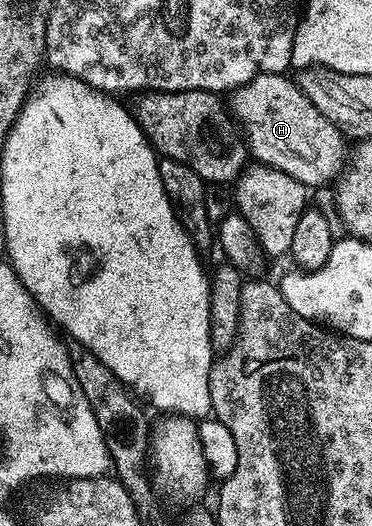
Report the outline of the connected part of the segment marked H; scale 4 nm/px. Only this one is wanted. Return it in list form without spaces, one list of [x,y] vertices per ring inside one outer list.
[[[286,74],[256,76],[229,95],[228,106],[245,137],[249,157],[255,163],[276,168],[300,180],[308,188],[322,186],[325,182],[333,183],[347,165],[347,137],[337,130],[332,121],[328,120],[315,104],[312,104],[293,77],[290,79]]]

